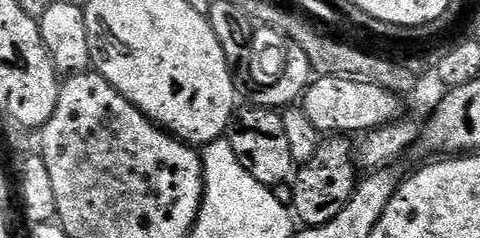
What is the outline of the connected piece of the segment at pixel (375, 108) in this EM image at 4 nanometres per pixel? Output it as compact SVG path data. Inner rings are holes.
M327 74L315 77L311 84L300 98L300 108L312 120L319 135L322 136L355 136L363 132L379 130L381 126L387 126L389 122L399 121L403 117L403 99L397 94L388 92L388 88L380 88L371 82L361 82L355 78L341 78L340 76L328 76Z

